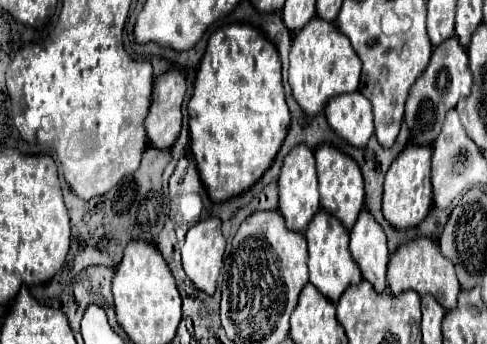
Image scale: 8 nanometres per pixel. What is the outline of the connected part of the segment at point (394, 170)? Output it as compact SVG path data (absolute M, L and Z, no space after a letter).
M409 144L389 168L389 174L385 176L385 190L383 190L383 214L393 226L411 228L417 226L427 216L433 202L431 156L433 156L431 146Z

